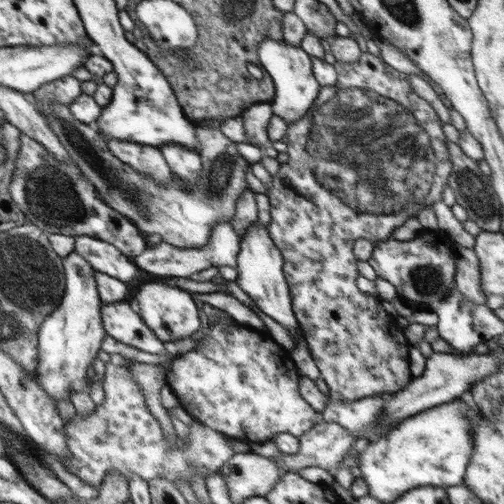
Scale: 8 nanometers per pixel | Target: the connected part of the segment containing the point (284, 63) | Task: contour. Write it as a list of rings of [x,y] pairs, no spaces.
[[[266,39],[259,44],[258,58],[260,65],[274,80],[275,100],[270,103],[274,115],[290,126],[290,123],[300,121],[305,115],[311,114],[322,89],[315,78],[312,56],[308,55],[303,47],[292,46],[283,39]]]

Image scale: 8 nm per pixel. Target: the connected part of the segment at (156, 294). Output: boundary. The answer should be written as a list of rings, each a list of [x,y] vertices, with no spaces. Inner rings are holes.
[[[150,282],[140,286],[136,294],[136,304],[140,308],[140,314],[144,323],[155,332],[156,336],[164,342],[174,342],[182,340],[184,336],[190,336],[200,328],[200,312],[198,306],[194,304],[192,296],[180,288],[174,288],[174,284],[166,286],[162,282]]]

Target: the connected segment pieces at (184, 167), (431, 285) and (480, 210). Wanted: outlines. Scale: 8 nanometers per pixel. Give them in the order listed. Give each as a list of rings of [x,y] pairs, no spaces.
[[[181,144],[161,146],[163,157],[171,165],[176,176],[184,178],[188,186],[196,189],[199,186],[201,170],[203,169],[202,155]]]
[[[432,232],[410,241],[395,238],[376,242],[371,257],[367,260],[376,271],[377,276],[388,280],[395,286],[399,296],[405,301],[418,302],[422,307],[433,308],[450,294],[455,286],[457,260],[454,260],[454,246],[444,236],[444,232]]]
[[[448,142],[446,144],[449,159],[452,161],[452,174],[448,178],[448,187],[456,195],[456,202],[466,210],[468,218],[474,220],[484,231],[501,230],[501,206],[496,191],[492,189],[491,176],[484,175],[478,167],[478,162],[470,158],[458,143]]]

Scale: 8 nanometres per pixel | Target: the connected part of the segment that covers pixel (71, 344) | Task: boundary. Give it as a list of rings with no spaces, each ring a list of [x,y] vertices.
[[[72,251],[64,259],[67,273],[67,293],[60,306],[55,308],[40,326],[40,348],[38,348],[38,368],[35,376],[39,385],[54,400],[68,400],[72,392],[84,390],[86,372],[98,350],[102,348],[107,330],[102,319],[104,302],[99,297],[95,267],[83,255]]]

